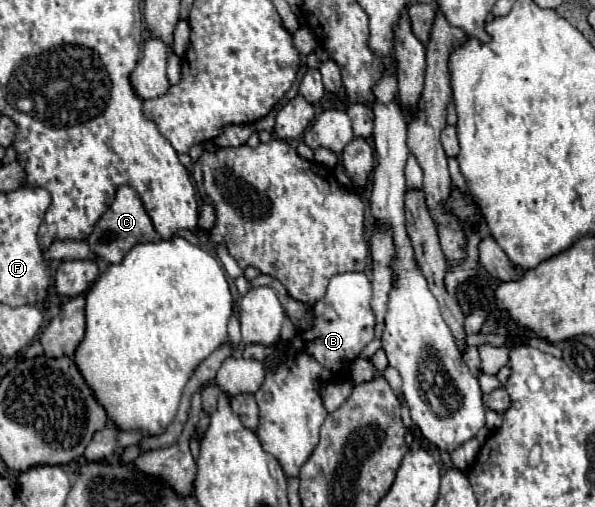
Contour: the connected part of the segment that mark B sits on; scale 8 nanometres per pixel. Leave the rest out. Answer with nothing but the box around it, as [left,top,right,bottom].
[255,273,375,477]

